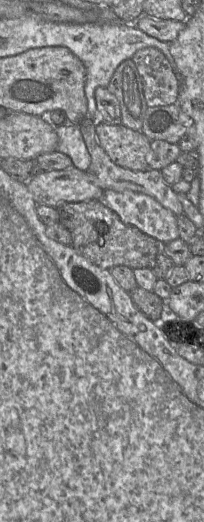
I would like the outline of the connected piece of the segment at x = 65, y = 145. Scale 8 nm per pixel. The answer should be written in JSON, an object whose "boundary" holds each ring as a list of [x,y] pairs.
{"boundary":[[[67,123],[55,126],[58,135],[57,150],[68,155],[75,168],[86,171],[91,163],[91,155],[85,144],[80,126]]]}

